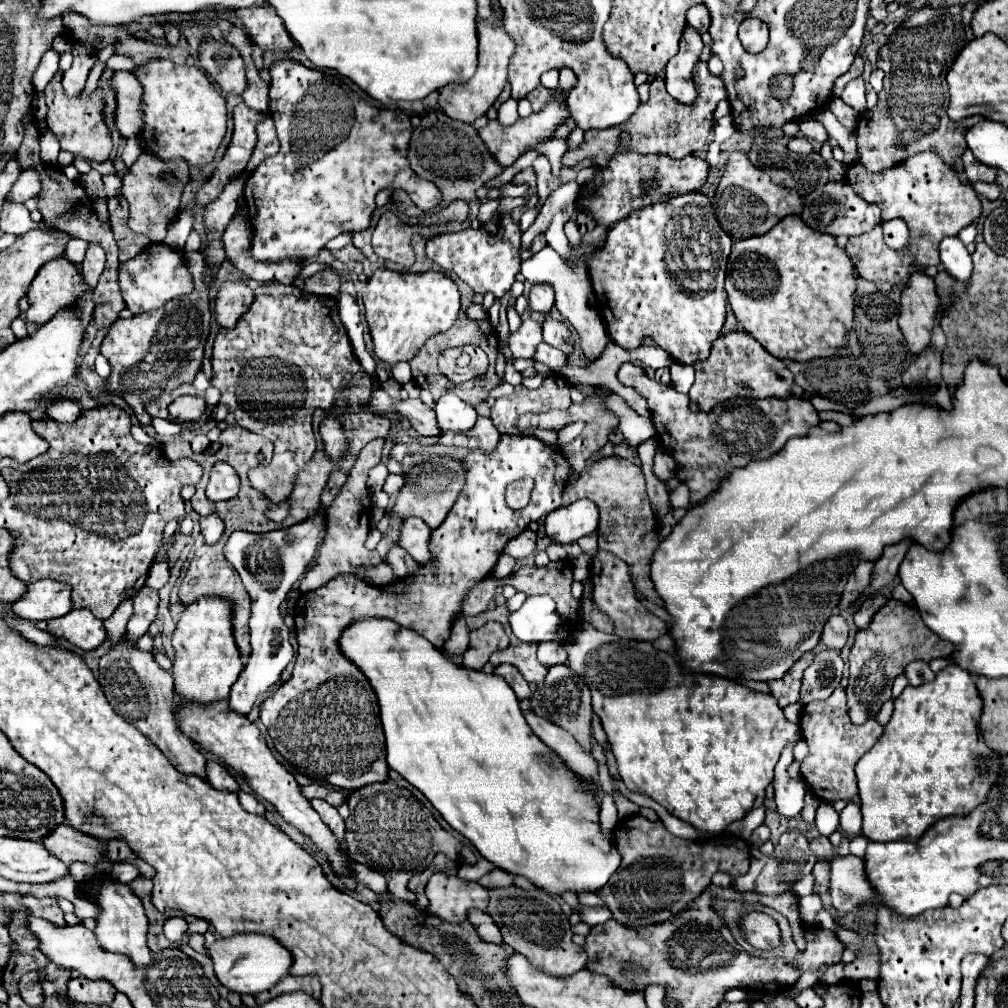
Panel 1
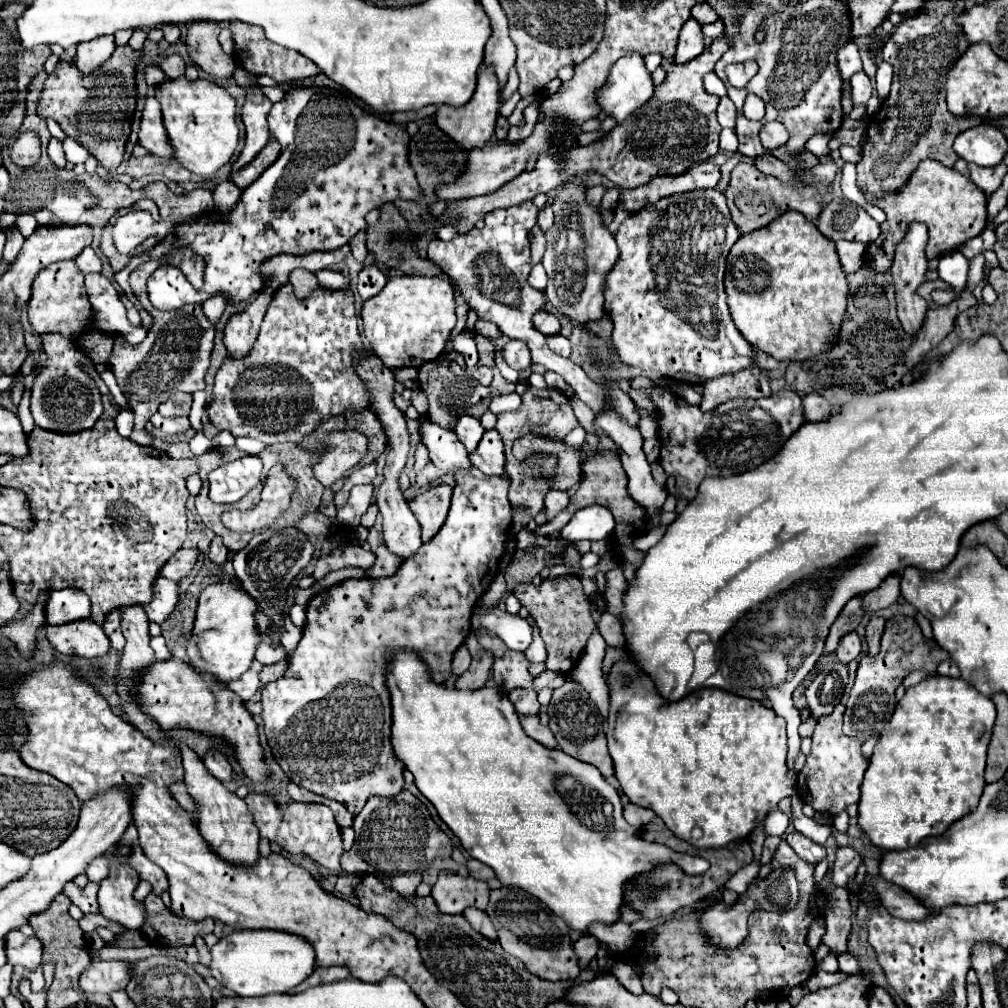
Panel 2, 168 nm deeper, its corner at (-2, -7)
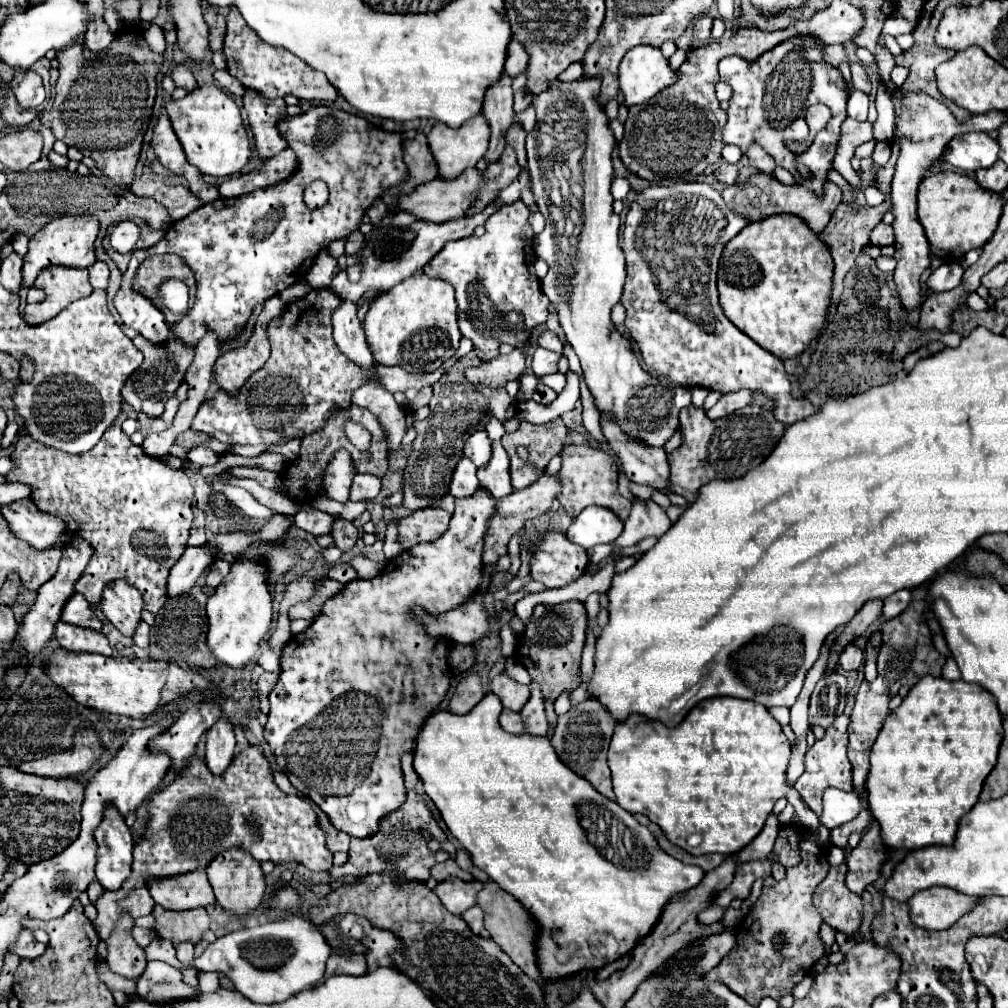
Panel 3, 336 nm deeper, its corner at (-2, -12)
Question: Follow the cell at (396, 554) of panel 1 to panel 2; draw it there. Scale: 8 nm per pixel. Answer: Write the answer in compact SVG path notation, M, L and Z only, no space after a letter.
M380 545L376 549L376 563L374 563L374 567L366 569L366 573L370 577L388 577L388 575L392 575L400 567L400 563L402 563L400 557L396 557L384 545Z

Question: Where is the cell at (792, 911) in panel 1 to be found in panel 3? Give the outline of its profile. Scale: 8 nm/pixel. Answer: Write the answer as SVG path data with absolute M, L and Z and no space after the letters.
M804 840L800 844L800 864L786 868L786 876L782 880L764 880L760 898L752 906L758 908L758 912L752 910L744 916L742 930L738 932L738 946L706 974L706 980L720 980L740 998L758 1006L764 996L780 1000L790 994L792 988L808 976L810 966L814 966L824 952L818 938L822 918L812 904L812 894L828 874L826 856L826 848L818 848L810 840Z

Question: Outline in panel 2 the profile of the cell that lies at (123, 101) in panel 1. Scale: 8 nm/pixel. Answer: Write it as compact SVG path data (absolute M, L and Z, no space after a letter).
M154 97L146 101L146 109L140 123L140 145L156 157L166 157L166 159L174 157L174 151L172 151L174 147L170 145L168 133L162 123L160 103Z

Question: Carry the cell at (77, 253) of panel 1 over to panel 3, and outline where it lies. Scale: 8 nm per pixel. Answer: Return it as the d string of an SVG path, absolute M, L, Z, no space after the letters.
M100 260L94 262L88 268L88 272L90 272L90 284L94 288L106 288L108 286L108 266L104 262L100 262Z

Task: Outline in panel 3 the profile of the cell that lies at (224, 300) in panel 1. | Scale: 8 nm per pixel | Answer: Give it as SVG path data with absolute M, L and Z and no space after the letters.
M278 294L268 298L256 320L250 340L240 348L232 348L224 352L216 360L216 366L214 366L216 380L222 390L226 390L228 394L236 394L240 386L250 378L250 374L256 372L268 360L270 344L266 338L266 328L268 328L268 322L284 310L284 306L286 304L280 300Z

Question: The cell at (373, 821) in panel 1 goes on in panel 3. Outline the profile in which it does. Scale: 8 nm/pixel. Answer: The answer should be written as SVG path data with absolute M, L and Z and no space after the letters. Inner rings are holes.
M408 790L406 802L396 810L384 816L380 822L380 830L368 838L352 838L350 850L348 850L348 862L342 866L334 866L330 870L332 878L342 878L342 876L366 876L366 874L398 874L402 882L408 880L420 880L426 882L430 878L430 868L438 862L448 860L448 854L440 848L438 852L430 850L430 840L436 842L446 842L446 834L440 830L436 820L432 818L426 802L414 792ZM422 830L430 832L430 838L424 838Z

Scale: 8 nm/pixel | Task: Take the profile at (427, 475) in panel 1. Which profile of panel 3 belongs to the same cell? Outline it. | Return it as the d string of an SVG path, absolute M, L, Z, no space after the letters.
M422 508L420 512L412 512L410 516L398 522L398 536L402 546L408 550L420 542L434 542L438 540L450 522L450 512L442 508Z

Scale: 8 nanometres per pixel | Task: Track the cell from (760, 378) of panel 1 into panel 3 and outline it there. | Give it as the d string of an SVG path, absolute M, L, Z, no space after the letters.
M740 390L740 392L732 392L732 394L724 394L716 406L712 406L706 416L710 420L716 420L716 418L722 418L734 410L740 410L740 408L746 408L750 406L754 400L754 392L748 392L748 390Z

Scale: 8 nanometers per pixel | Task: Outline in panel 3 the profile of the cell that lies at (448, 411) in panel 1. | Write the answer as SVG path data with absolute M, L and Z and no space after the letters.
M484 430L474 432L466 442L464 442L464 454L476 464L476 466L484 466L490 456L492 456L492 448L490 448L490 438Z

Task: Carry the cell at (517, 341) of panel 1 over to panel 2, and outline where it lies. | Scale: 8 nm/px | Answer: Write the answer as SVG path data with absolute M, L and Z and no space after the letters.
M508 341L504 345L504 349L502 349L502 357L504 357L506 365L510 365L516 371L522 371L522 369L526 369L526 367L532 365L528 345L520 343L520 341Z

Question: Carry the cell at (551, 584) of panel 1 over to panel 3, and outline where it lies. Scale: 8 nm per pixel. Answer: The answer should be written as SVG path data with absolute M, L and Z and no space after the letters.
M578 600L562 602L556 606L538 604L534 608L534 616L530 622L532 624L528 624L524 634L520 636L522 650L530 660L520 660L520 662L524 662L530 676L542 684L544 698L556 700L560 692L574 690L580 684L578 668L586 640L586 610L584 604Z

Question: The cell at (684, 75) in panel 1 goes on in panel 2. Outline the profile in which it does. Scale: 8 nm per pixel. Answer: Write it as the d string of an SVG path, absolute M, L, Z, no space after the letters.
M688 19L680 31L678 37L678 51L674 61L676 63L686 63L688 59L694 59L696 55L700 55L704 51L704 35L702 29L698 25L696 19Z

